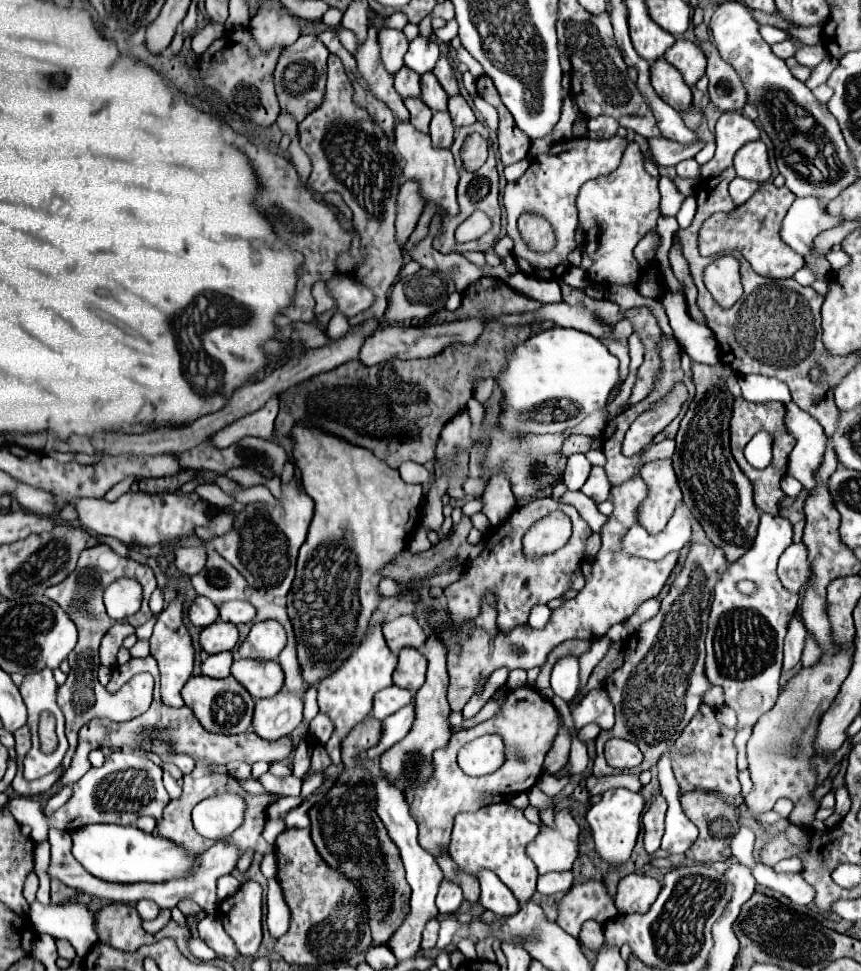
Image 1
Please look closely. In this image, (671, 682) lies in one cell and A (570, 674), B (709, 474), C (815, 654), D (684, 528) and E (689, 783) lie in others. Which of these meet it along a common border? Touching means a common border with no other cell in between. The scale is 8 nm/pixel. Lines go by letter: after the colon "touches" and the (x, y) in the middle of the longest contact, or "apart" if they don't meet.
A: apart
B: touches (710, 539)
C: apart
D: touches (691, 531)
E: touches (684, 727)

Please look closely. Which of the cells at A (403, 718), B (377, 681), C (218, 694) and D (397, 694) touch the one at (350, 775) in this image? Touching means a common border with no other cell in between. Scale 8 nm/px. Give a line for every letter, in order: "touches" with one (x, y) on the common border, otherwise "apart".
A: touches (378, 738)
B: touches (347, 735)
C: apart
D: touches (375, 718)

